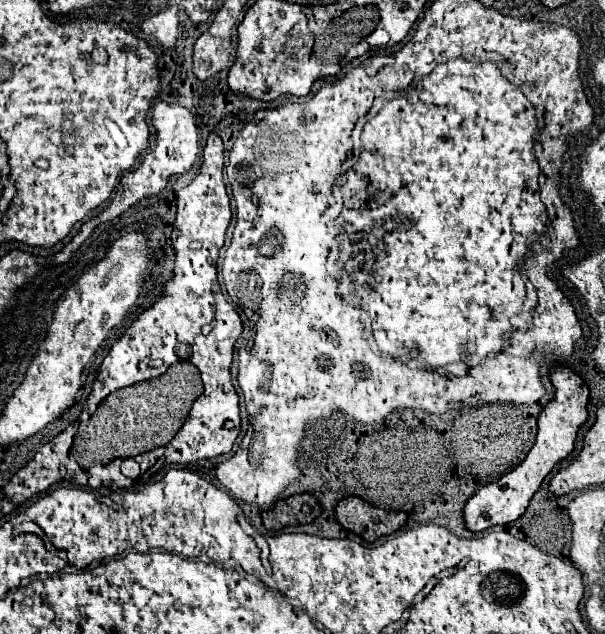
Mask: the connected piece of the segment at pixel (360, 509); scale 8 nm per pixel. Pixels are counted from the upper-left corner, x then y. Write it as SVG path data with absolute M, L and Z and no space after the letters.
M350 496L338 502L336 518L342 528L362 536L362 540L366 542L374 542L376 538L394 534L398 528L402 528L408 520L408 514L396 510L382 510L364 502L362 498Z

